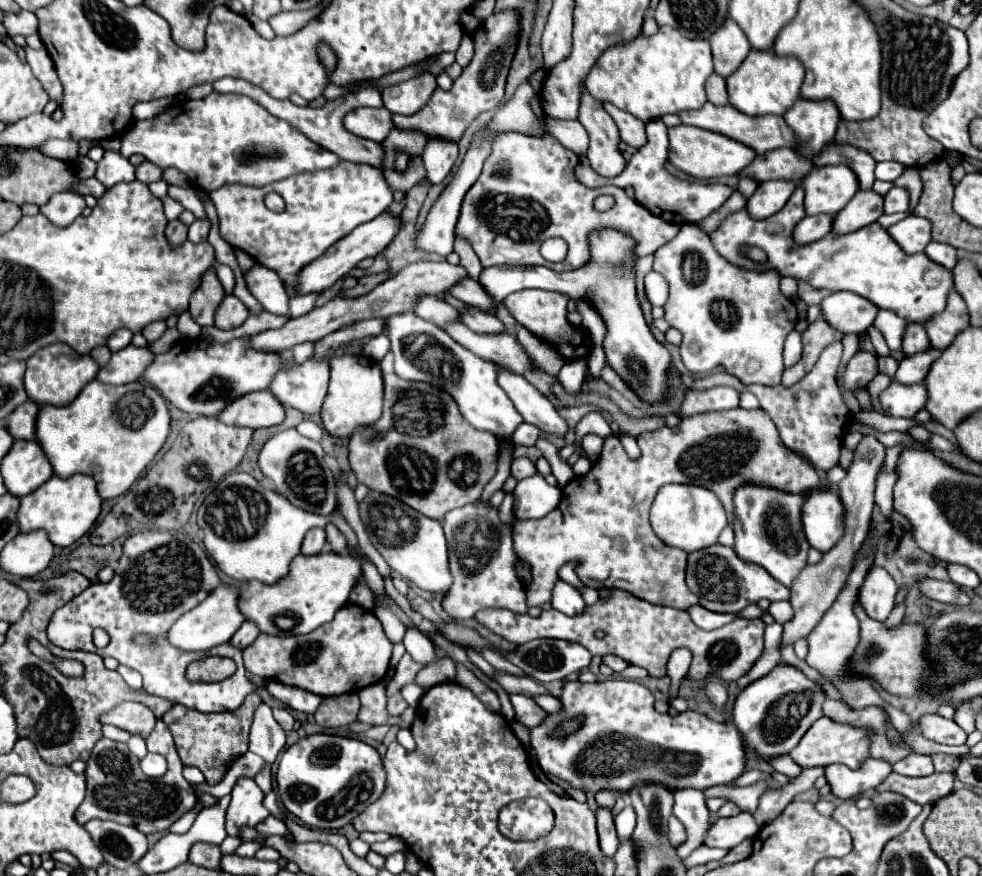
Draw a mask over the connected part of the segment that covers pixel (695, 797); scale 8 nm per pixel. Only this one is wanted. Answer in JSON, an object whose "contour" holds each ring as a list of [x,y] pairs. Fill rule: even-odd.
{"contour":[[[685,788],[675,792],[675,806],[673,814],[685,824],[687,840],[683,846],[676,849],[679,858],[689,856],[699,844],[703,844],[705,832],[709,828],[709,810],[705,806],[705,796],[701,790]]]}

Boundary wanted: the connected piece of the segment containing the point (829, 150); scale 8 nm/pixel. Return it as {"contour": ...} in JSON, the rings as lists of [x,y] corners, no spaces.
{"contour":[[[829,144],[827,148],[823,148],[823,152],[813,162],[815,162],[815,166],[825,164],[825,162],[837,162],[837,164],[849,166],[857,174],[861,190],[871,190],[871,186],[875,182],[875,164],[877,162],[859,148]]]}

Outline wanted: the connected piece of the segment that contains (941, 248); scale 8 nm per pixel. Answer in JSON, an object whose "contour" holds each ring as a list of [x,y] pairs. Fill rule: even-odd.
{"contour":[[[929,242],[929,246],[925,248],[925,254],[943,264],[945,268],[951,268],[957,264],[957,250],[953,246],[947,246],[947,244],[939,244],[939,242]]]}

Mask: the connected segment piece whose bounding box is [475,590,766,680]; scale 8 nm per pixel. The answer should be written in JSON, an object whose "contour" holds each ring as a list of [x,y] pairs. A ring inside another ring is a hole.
{"contour":[[[611,590],[611,598],[609,602],[597,602],[595,606],[587,606],[587,610],[581,616],[563,616],[557,610],[543,610],[539,618],[531,618],[529,614],[515,614],[511,610],[499,610],[499,608],[487,608],[483,612],[477,612],[475,616],[483,626],[487,626],[489,630],[493,630],[495,634],[511,640],[513,644],[525,644],[533,638],[561,638],[561,640],[569,640],[569,642],[577,642],[583,644],[593,656],[603,656],[603,654],[617,654],[621,656],[625,662],[635,664],[645,668],[651,676],[665,676],[665,666],[667,666],[667,658],[671,654],[671,650],[675,648],[689,648],[693,652],[693,662],[689,668],[687,678],[689,680],[705,680],[705,678],[721,678],[721,680],[737,680],[741,678],[745,672],[749,672],[749,668],[755,664],[755,660],[761,656],[764,646],[764,632],[766,624],[761,618],[755,620],[747,620],[747,618],[735,618],[733,622],[717,628],[717,630],[701,630],[693,624],[693,620],[689,618],[689,614],[685,610],[677,610],[677,608],[669,608],[669,606],[653,606],[645,600],[639,600],[635,596],[629,596],[629,592],[623,590]],[[603,630],[605,638],[599,640],[595,638],[595,632]]]}

